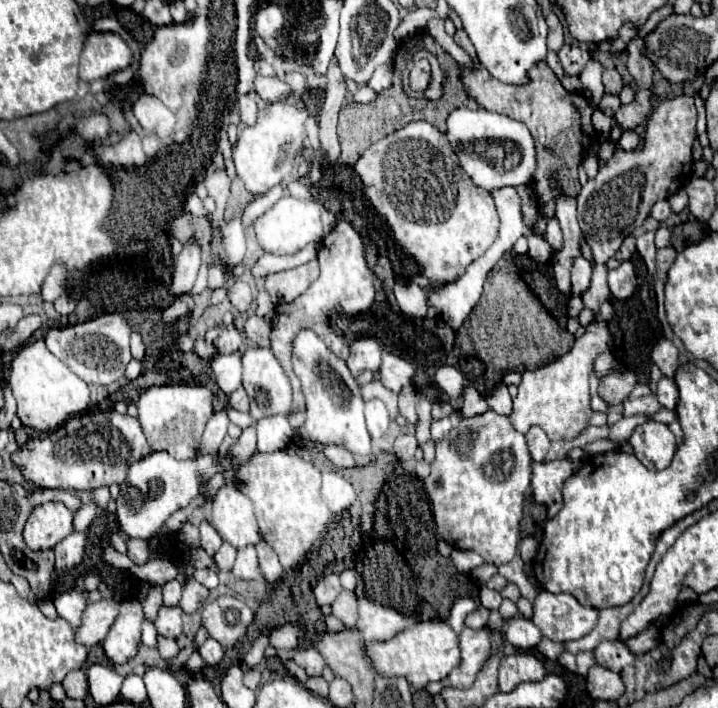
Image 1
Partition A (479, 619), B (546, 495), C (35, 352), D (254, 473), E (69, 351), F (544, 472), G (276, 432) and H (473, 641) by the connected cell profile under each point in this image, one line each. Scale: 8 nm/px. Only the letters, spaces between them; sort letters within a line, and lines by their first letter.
A
B F
C
D
E
G
H

